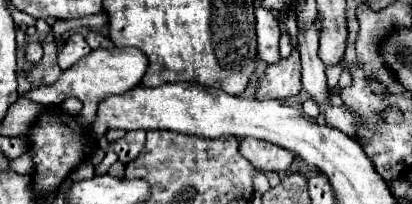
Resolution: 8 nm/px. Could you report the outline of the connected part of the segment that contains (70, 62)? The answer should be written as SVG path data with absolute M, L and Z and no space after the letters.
M72 34L72 36L66 40L62 52L58 54L58 64L60 64L62 70L68 70L68 68L72 68L76 62L80 62L82 58L86 58L90 52L92 52L92 50L90 50L90 46L86 44L86 38L84 38L82 34Z

